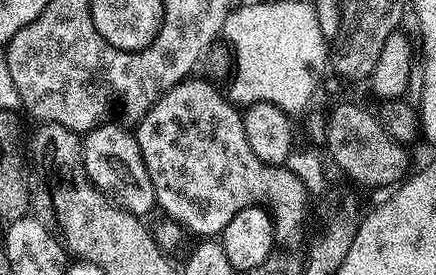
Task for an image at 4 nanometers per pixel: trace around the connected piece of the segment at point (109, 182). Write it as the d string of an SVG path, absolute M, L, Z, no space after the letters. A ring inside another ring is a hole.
M101 123L83 136L84 172L89 181L121 211L128 211L137 217L148 217L156 207L154 189L150 185L150 177L146 173L135 134L129 128L127 131L126 128L119 127L118 123Z

